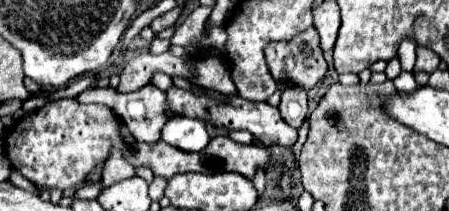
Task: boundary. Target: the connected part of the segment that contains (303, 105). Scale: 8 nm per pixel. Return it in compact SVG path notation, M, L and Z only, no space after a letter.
M287 89L281 97L281 103L279 103L279 111L281 111L281 117L293 125L295 129L301 127L303 119L307 117L307 111L309 111L309 101L307 101L307 93L305 91L291 91Z

